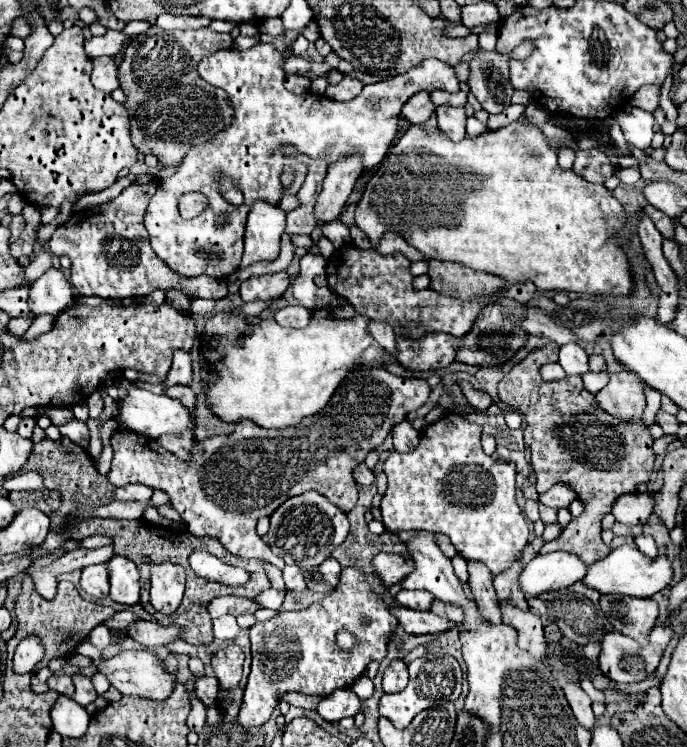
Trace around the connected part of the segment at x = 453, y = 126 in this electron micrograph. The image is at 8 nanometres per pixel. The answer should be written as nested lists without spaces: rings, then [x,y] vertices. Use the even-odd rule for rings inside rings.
[[[438,106],[436,108],[438,116],[438,128],[452,140],[458,142],[466,136],[466,112],[464,108],[454,108],[454,106]]]

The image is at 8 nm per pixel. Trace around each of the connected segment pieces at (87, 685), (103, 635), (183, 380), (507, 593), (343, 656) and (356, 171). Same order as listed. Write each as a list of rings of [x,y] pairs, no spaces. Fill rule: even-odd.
[[[74,674],[74,676],[72,676],[72,682],[74,682],[74,686],[76,686],[74,700],[76,700],[80,706],[88,706],[90,702],[94,702],[94,700],[98,698],[98,694],[96,694],[90,678],[80,676],[80,674]]]
[[[106,626],[94,628],[94,630],[92,630],[92,636],[88,636],[88,638],[90,638],[90,642],[92,642],[94,646],[98,646],[100,650],[104,650],[106,646],[112,644],[112,632],[110,632]]]
[[[176,352],[174,354],[174,362],[172,368],[164,380],[164,388],[176,386],[176,384],[184,384],[188,386],[192,382],[192,360],[188,352]]]
[[[524,550],[520,552],[520,556],[516,556],[516,560],[512,562],[512,568],[506,568],[504,572],[494,576],[494,588],[496,588],[500,602],[510,598],[514,606],[528,610],[526,598],[524,598],[524,594],[520,592],[520,586],[518,586],[518,578],[520,578],[520,572],[522,572],[522,556],[524,556]]]
[[[344,568],[338,588],[324,600],[298,612],[280,612],[278,616],[266,622],[256,622],[250,628],[252,672],[236,724],[266,724],[286,692],[330,696],[338,688],[350,688],[372,660],[384,660],[388,638],[394,634],[396,626],[398,620],[388,612],[388,604],[382,596],[370,588],[364,572],[360,568]],[[340,630],[348,630],[356,636],[356,648],[336,648],[336,634]]]
[[[348,156],[348,160],[338,160],[336,164],[328,166],[322,192],[314,206],[314,216],[318,220],[328,222],[340,216],[362,170],[364,168],[360,164],[360,156]]]

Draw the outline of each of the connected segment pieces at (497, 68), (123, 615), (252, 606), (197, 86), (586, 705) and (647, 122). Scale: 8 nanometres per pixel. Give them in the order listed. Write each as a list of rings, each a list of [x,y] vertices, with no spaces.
[[[476,48],[474,56],[470,60],[468,86],[470,86],[470,92],[478,98],[478,102],[482,104],[482,108],[488,114],[498,114],[498,112],[502,112],[504,108],[511,104],[514,88],[509,81],[508,60],[510,60],[510,54],[504,56],[498,50],[488,52],[488,50],[482,50],[482,48]]]
[[[122,610],[122,612],[116,612],[116,616],[112,616],[112,620],[108,620],[108,628],[116,630],[116,632],[126,632],[126,626],[136,620],[138,620],[138,616],[134,612]]]
[[[218,596],[208,604],[210,618],[218,618],[222,614],[254,614],[260,604],[252,598],[238,598],[238,596]]]
[[[152,26],[144,34],[138,34],[132,38],[130,46],[124,52],[124,60],[120,64],[120,88],[128,96],[124,106],[130,112],[130,126],[132,126],[130,132],[138,152],[154,154],[162,166],[178,166],[192,146],[208,142],[216,132],[232,124],[234,112],[232,112],[228,94],[220,92],[220,88],[210,86],[196,72],[196,64],[204,56],[218,50],[232,50],[232,44],[234,44],[234,38],[230,34],[218,34],[218,32],[212,32],[210,28],[166,32],[166,30],[160,30],[158,26]]]
[[[566,684],[566,686],[564,686],[564,694],[566,694],[568,702],[570,702],[570,708],[572,708],[576,720],[578,720],[584,728],[592,730],[592,726],[594,726],[594,722],[596,722],[596,718],[594,718],[594,714],[592,714],[592,708],[590,708],[592,700],[584,694],[584,690],[582,690],[578,684]]]
[[[628,106],[626,110],[616,114],[618,126],[626,138],[626,142],[644,150],[650,146],[654,136],[654,116],[642,108]]]

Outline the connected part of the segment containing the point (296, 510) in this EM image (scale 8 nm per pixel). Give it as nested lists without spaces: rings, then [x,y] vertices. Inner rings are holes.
[[[310,490],[300,496],[286,500],[272,516],[270,516],[270,530],[266,534],[266,542],[270,550],[280,556],[286,564],[296,564],[304,570],[322,564],[336,546],[340,546],[350,532],[350,522],[346,514],[330,504],[322,494]]]

